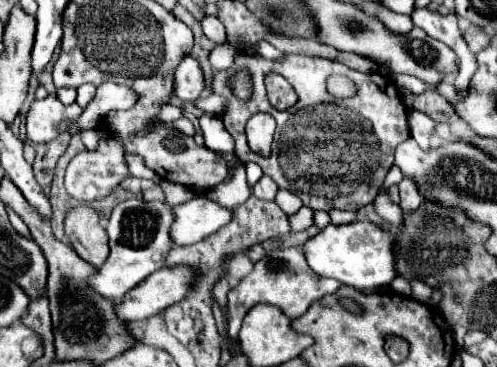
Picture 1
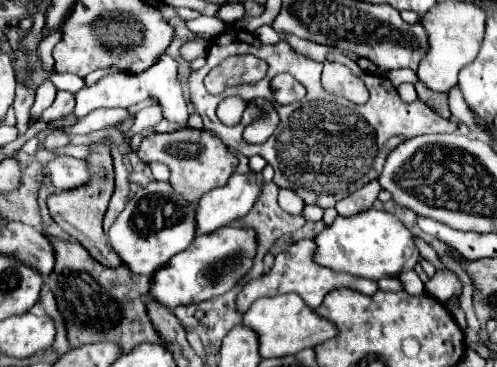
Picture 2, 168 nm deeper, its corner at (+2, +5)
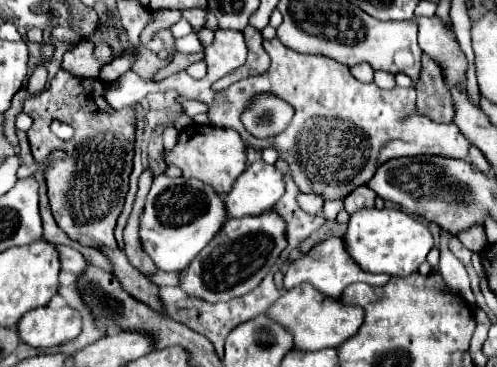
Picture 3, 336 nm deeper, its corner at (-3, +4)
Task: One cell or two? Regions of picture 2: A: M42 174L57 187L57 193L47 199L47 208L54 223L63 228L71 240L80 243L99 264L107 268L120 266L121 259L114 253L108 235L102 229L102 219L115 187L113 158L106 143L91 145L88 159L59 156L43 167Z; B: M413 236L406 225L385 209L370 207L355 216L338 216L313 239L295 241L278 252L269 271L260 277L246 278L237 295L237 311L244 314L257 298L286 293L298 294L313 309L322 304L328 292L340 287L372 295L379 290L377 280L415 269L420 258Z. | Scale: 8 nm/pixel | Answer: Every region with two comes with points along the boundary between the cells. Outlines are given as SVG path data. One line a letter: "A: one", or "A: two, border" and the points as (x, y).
A: two, border (87, 159), (87, 170), (90, 175), (89, 181), (73, 189), (57, 191)
B: two, border (313, 238), (315, 249), (312, 257), (321, 265), (333, 268), (336, 271), (376, 281)

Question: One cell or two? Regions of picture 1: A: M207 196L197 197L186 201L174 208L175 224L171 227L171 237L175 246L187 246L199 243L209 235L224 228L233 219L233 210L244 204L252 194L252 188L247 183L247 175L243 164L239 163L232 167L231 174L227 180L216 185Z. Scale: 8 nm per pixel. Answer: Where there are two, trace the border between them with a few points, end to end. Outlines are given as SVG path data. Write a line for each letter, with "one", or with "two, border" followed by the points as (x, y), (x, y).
A: two, border (207, 196), (220, 204), (232, 210)

